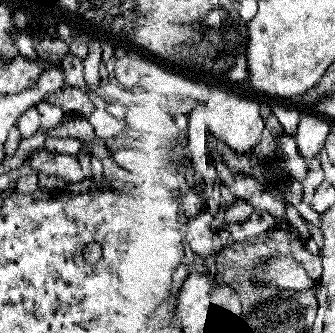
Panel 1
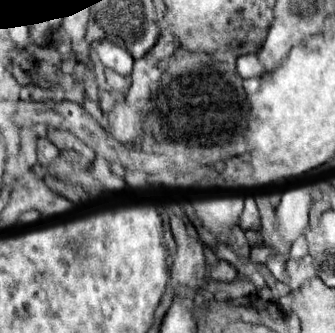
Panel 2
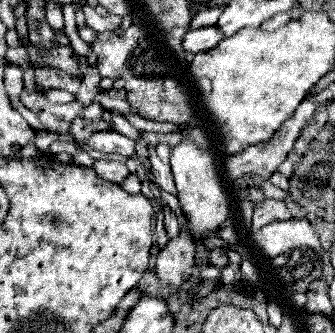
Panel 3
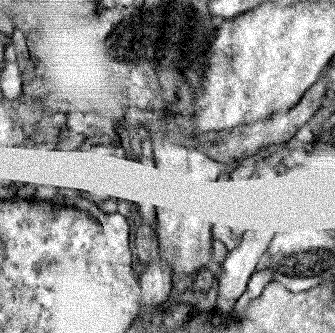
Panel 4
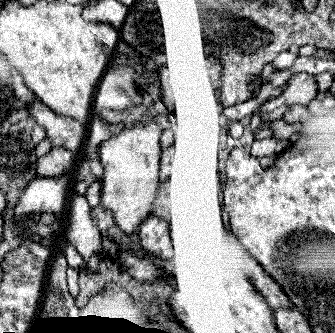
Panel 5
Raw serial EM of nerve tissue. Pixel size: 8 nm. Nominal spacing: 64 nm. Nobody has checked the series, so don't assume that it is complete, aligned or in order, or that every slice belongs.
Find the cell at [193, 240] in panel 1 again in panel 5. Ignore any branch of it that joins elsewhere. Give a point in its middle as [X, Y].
[153, 233]

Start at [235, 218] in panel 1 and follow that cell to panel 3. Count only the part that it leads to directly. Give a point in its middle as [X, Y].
[220, 257]

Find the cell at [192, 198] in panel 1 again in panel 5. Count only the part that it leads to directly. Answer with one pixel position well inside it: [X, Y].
[163, 206]

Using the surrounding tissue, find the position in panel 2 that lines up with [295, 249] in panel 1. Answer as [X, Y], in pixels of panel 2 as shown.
[277, 321]

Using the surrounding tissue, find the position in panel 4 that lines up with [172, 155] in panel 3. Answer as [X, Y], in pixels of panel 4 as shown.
[153, 141]

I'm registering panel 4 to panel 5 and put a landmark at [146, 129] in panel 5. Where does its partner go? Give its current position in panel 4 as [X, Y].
[172, 151]

